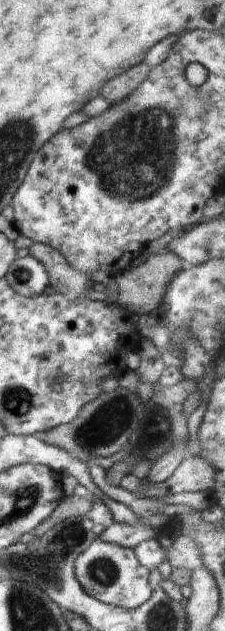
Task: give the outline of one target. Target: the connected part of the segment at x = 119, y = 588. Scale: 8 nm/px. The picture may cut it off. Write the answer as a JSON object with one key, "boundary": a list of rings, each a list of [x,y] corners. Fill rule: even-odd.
{"boundary":[[[99,537],[92,540],[89,548],[77,556],[74,572],[83,592],[105,604],[134,609],[145,604],[153,594],[149,585],[150,570],[137,560],[135,553],[130,548],[107,544]]]}

